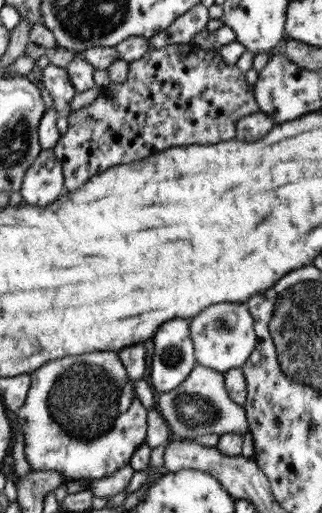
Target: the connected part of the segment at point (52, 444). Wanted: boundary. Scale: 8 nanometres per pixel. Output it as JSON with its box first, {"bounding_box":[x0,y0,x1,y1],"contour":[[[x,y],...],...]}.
{"bounding_box":[17,352,147,483],"contour":[[[117,352],[65,356],[61,360],[43,364],[30,377],[26,401],[17,412],[17,422],[25,438],[24,453],[32,472],[54,471],[62,474],[67,482],[88,483],[130,465],[133,453],[146,442],[147,410],[134,389],[135,380],[127,374]]]}

